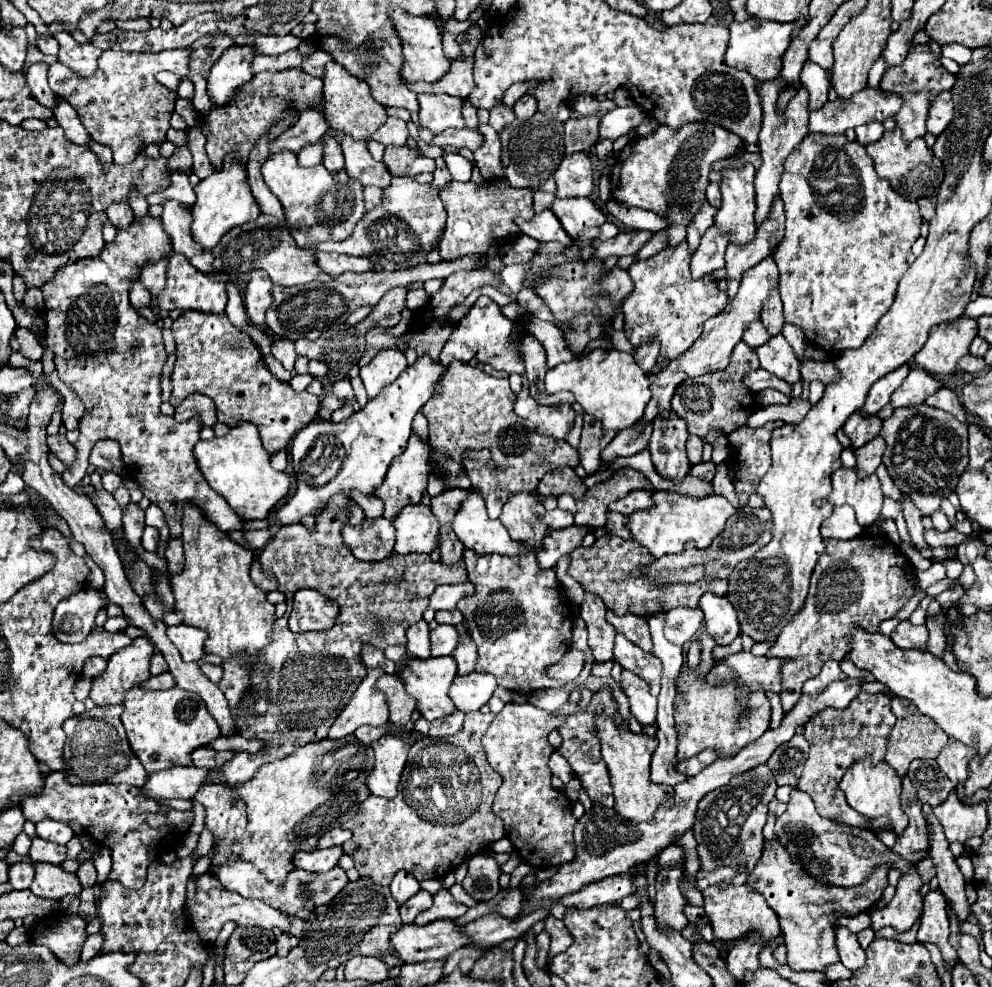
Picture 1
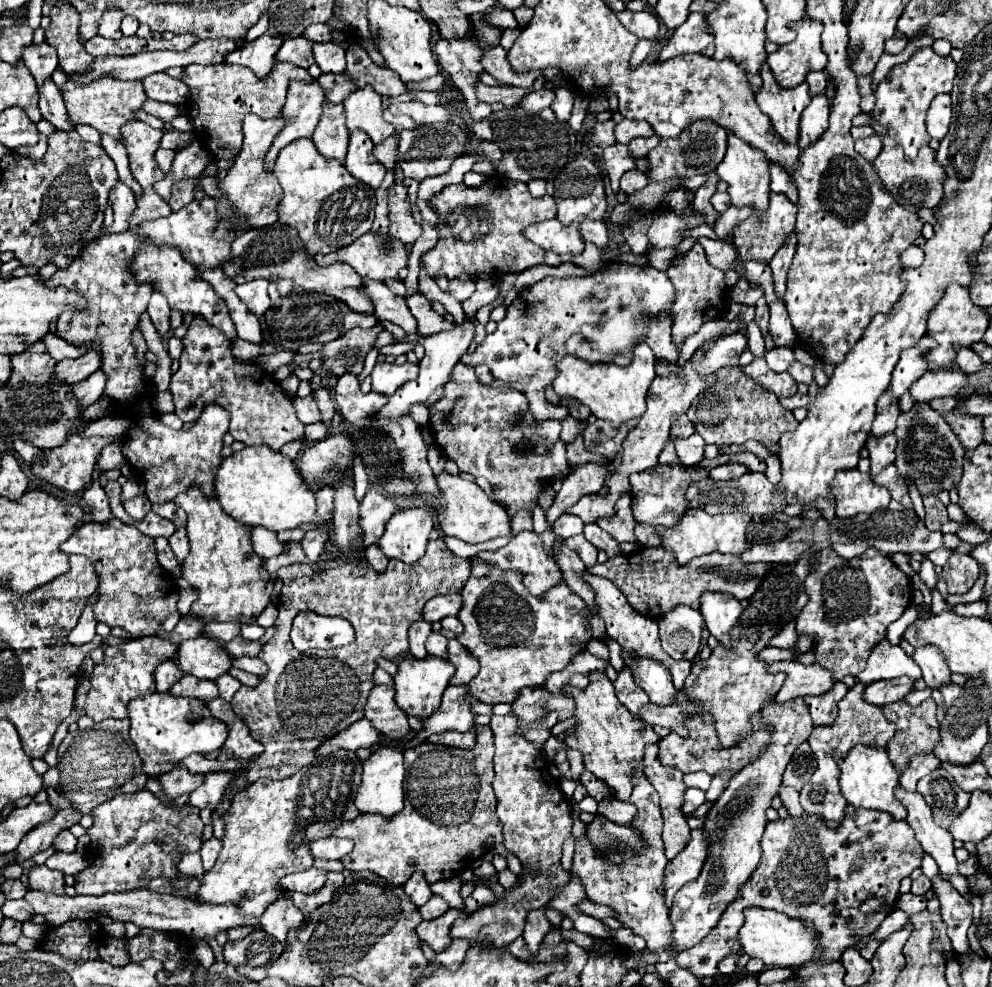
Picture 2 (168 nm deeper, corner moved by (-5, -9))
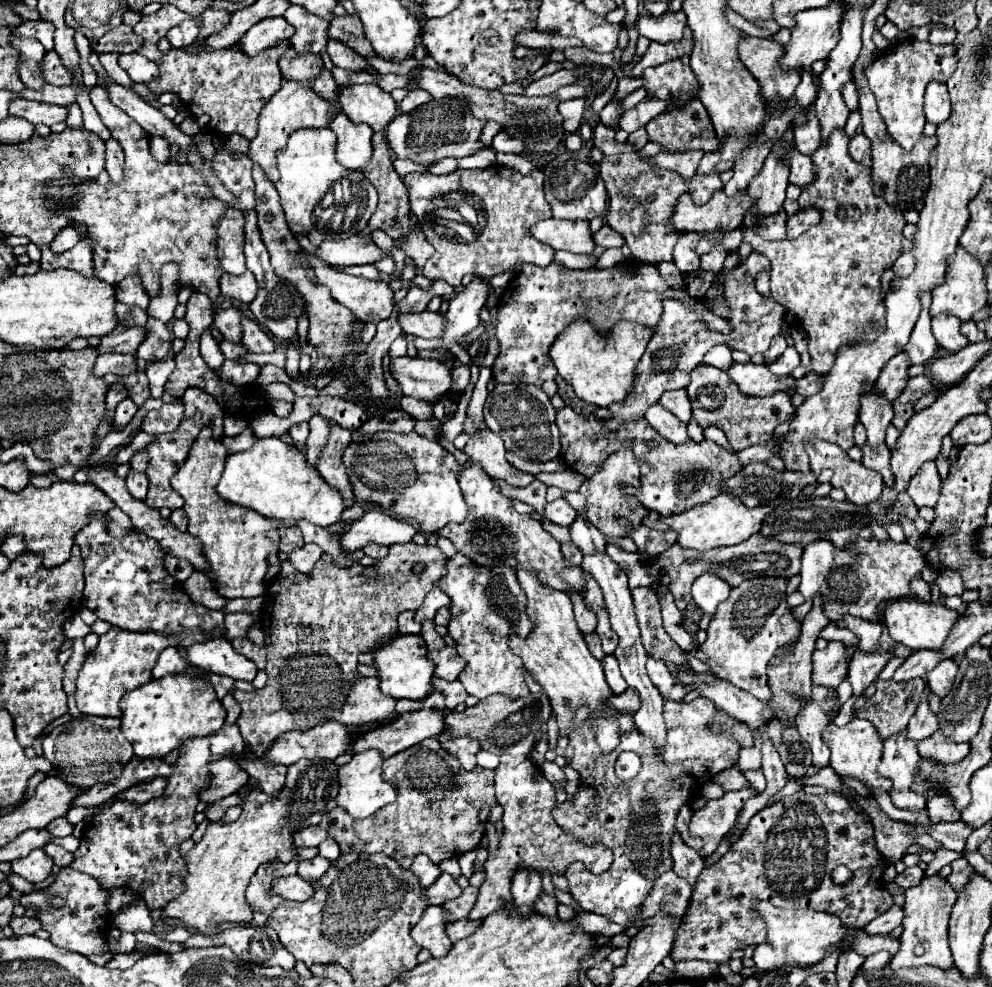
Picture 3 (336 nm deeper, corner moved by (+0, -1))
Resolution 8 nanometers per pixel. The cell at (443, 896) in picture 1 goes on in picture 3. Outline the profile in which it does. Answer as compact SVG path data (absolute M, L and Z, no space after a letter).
M428 907L424 917L412 929L412 939L422 949L428 949L432 957L444 957L452 949L452 943L446 935L446 925L442 919L444 919L442 907Z

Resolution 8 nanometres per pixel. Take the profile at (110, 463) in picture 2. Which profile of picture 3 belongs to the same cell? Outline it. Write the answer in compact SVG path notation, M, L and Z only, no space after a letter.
M126 397L124 401L118 403L118 407L116 407L116 415L114 415L118 429L122 429L122 427L126 427L126 425L130 423L130 419L132 419L132 415L134 415L132 409L138 409L138 405L136 405L130 397Z

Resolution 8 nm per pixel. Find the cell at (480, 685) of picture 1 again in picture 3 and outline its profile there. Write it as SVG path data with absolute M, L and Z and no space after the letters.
M434 691L432 695L428 695L424 699L424 707L416 713L402 713L402 715L396 715L390 723L382 723L378 727L372 727L370 731L358 735L352 743L352 749L354 753L360 753L360 751L366 751L366 749L376 749L380 751L380 755L384 759L412 747L412 745L418 745L422 743L424 739L428 737L436 737L442 729L444 729L444 723L442 723L442 713L444 713L444 695L440 691Z

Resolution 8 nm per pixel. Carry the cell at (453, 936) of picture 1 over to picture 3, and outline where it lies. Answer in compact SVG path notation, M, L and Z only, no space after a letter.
M506 755L506 759L500 759L500 765L494 771L496 771L496 781L494 781L496 799L504 809L504 817L502 817L504 833L500 837L498 851L490 855L484 863L486 881L480 887L478 899L470 911L470 919L484 919L486 915L498 911L506 903L512 903L510 883L518 867L532 865L540 873L550 869L550 873L554 875L554 873L564 873L570 863L582 861L588 871L598 875L612 865L614 857L606 845L602 843L586 845L556 825L552 817L552 809L556 805L554 787L542 775L542 769L538 769L530 759L514 759Z

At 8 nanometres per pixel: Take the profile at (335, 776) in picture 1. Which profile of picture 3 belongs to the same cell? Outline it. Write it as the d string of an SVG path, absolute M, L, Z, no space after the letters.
M296 763L288 771L286 787L282 789L280 799L274 799L260 789L254 789L246 795L242 805L242 815L236 823L222 825L212 823L202 837L200 843L194 845L192 851L184 855L188 877L184 877L184 893L172 899L166 909L162 909L162 917L178 919L184 923L186 931L192 935L208 935L216 937L218 925L228 923L246 923L252 921L252 909L246 903L244 891L250 883L250 877L256 869L266 863L280 859L288 863L296 857L292 835L296 833L294 821L298 829L308 825L318 825L326 811L336 807L338 795L338 767L330 763Z

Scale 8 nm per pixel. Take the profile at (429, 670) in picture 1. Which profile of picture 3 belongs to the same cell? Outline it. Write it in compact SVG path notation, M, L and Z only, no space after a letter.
M398 635L374 651L374 667L378 671L380 689L394 699L424 699L432 691L434 663L426 659L426 643L420 635Z

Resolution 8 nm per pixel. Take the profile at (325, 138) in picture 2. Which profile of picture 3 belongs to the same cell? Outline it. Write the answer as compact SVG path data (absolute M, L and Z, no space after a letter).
M322 69L316 77L314 77L314 81L312 81L312 87L314 87L314 91L316 93L320 93L322 97L326 97L326 99L336 99L336 81L334 81L334 77L332 77L332 73L328 71L328 69Z

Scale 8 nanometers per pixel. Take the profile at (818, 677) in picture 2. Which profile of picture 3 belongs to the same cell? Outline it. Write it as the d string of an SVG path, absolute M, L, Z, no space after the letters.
M830 641L824 651L814 651L812 683L836 689L848 677L848 667L848 647L840 641Z

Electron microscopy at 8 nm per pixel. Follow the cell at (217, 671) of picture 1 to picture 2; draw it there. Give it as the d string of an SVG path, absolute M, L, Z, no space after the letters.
M223 673L221 677L217 677L217 679L215 679L215 685L217 685L217 689L219 689L219 695L221 695L223 699L227 699L227 701L229 701L229 699L235 695L235 691L241 687L239 679L231 677L229 673Z

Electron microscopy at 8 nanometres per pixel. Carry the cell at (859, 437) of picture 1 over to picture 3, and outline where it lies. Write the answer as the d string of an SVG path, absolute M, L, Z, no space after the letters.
M902 351L898 355L894 355L886 365L884 369L880 371L880 377L876 381L876 387L882 391L882 395L888 399L888 401L894 401L902 389L906 387L906 381L908 381L908 369L910 369L910 359L908 355Z

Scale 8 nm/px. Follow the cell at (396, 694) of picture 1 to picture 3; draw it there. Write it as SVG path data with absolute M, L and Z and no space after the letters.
M360 677L350 689L346 703L330 719L348 727L378 725L394 719L396 701L384 695L378 687L378 677Z

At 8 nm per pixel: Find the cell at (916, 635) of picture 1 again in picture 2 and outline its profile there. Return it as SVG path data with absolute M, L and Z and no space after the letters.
M935 645L915 647L911 657L923 669L923 679L931 689L939 689L943 683L951 681L951 671L943 659L943 653Z

